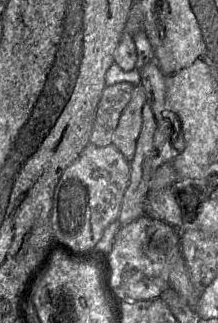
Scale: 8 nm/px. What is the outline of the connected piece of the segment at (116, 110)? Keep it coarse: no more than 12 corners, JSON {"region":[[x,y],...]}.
{"region":[[129,82],[105,87],[90,137],[112,144],[119,118],[131,99]]}

